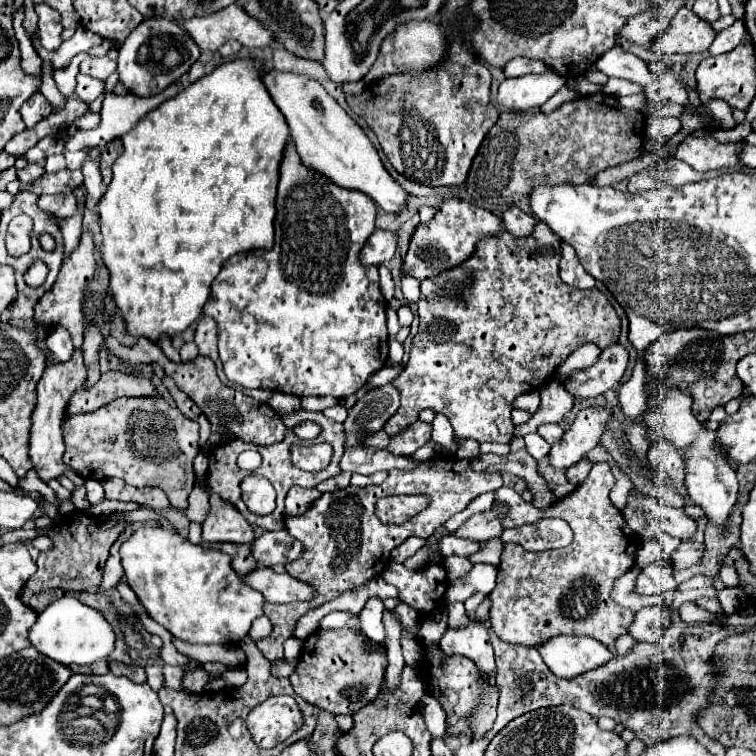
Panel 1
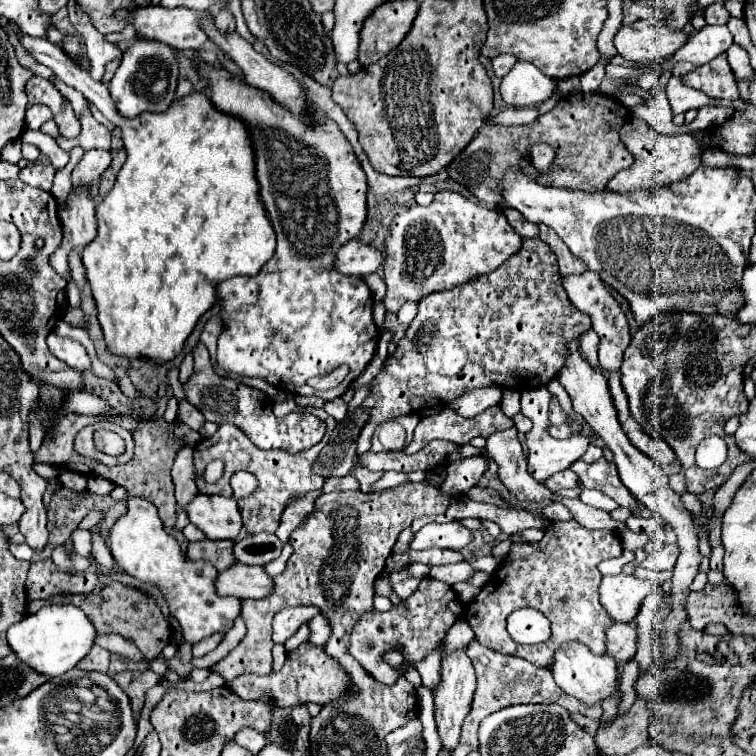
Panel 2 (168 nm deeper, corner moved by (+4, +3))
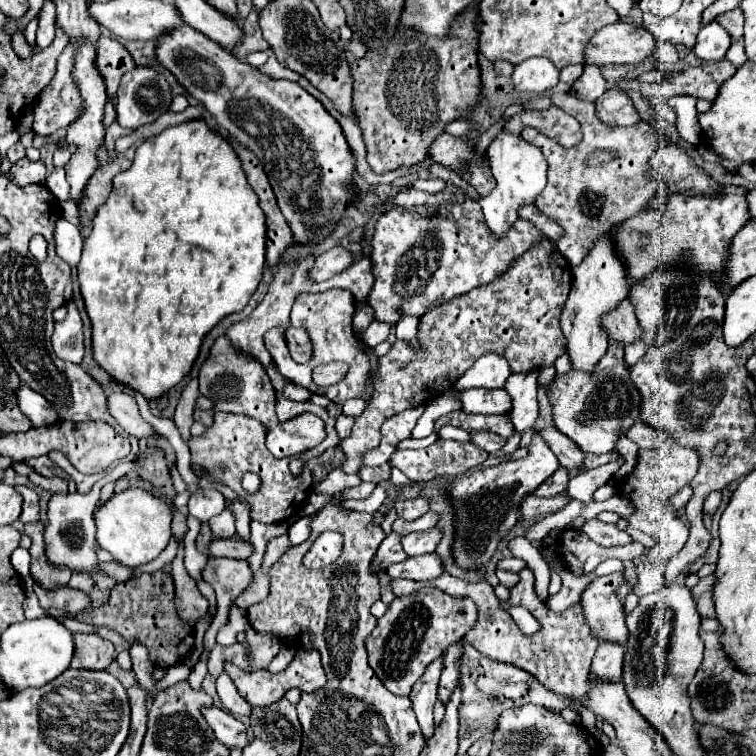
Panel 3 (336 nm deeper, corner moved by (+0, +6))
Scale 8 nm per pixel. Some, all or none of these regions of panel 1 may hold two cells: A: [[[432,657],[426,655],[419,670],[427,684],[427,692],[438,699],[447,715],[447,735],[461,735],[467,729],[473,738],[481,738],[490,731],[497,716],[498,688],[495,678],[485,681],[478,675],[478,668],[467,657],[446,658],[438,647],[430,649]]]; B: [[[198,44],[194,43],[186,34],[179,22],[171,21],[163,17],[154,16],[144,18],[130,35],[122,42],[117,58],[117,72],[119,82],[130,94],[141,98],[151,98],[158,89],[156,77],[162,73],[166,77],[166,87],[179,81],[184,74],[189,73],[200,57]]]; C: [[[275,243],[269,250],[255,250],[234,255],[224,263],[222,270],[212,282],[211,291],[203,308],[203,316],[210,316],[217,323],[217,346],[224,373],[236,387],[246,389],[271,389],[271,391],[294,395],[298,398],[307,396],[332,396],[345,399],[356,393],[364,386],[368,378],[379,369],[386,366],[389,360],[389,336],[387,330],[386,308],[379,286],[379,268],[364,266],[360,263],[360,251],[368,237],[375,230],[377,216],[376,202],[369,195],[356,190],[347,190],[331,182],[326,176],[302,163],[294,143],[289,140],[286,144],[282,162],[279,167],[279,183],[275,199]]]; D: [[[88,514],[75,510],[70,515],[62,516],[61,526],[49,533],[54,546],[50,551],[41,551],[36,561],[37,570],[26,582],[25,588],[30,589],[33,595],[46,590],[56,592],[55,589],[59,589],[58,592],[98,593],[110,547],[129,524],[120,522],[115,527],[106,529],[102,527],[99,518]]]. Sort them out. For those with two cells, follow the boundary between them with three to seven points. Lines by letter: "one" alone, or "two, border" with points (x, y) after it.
A: one
B: one
C: one
D: one

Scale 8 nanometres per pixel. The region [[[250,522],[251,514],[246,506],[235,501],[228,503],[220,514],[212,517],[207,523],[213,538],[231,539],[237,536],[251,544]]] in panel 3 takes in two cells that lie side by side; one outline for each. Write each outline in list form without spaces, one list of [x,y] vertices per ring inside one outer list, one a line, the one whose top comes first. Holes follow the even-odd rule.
[[[235,501],[230,504],[235,515],[237,538],[242,538],[242,541],[251,544],[251,514],[243,503]]]
[[[229,503],[220,514],[212,517],[207,523],[209,523],[209,530],[213,538],[231,539],[237,536],[235,515]]]

